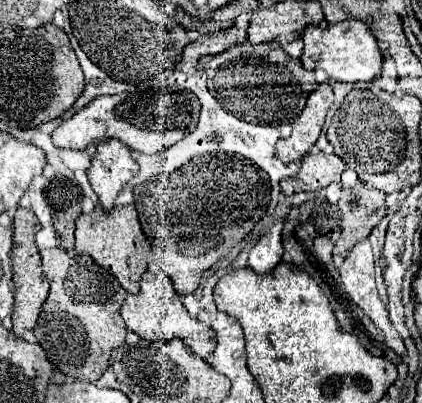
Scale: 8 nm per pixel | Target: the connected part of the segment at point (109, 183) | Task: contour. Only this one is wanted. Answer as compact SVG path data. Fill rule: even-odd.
M106 139L96 145L88 167L88 181L106 211L114 207L116 195L136 173L138 165L122 141Z

